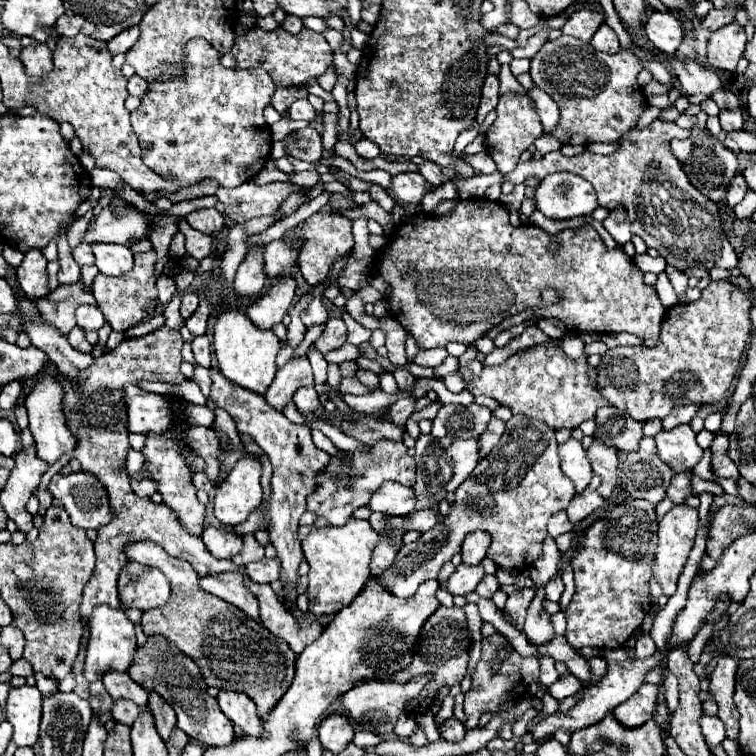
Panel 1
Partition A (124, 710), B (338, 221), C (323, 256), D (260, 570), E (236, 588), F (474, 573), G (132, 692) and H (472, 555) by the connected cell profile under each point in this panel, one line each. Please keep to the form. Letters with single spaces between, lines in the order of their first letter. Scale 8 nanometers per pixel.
A
B C
D
E
F
G
H

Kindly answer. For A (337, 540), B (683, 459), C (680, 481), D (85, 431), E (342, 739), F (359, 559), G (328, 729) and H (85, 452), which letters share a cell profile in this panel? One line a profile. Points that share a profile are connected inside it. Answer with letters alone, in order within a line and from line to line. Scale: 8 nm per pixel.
A F
B
C
D H
E G

